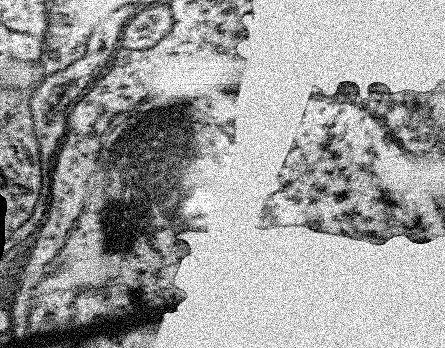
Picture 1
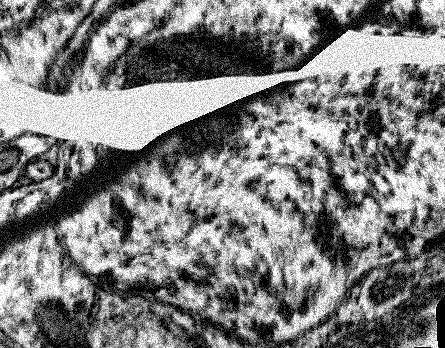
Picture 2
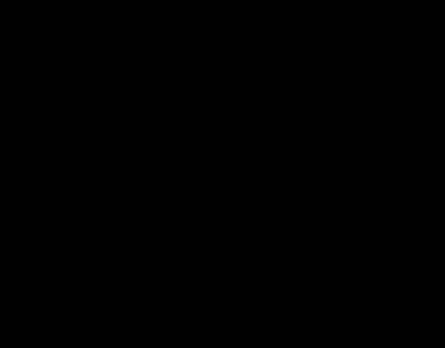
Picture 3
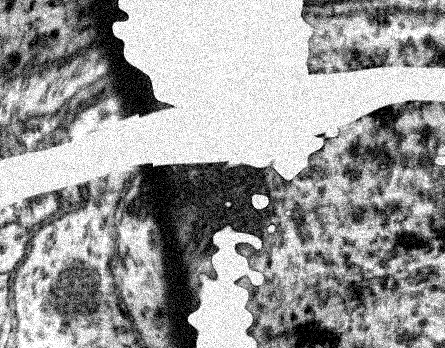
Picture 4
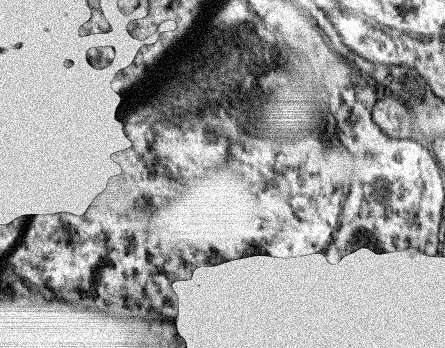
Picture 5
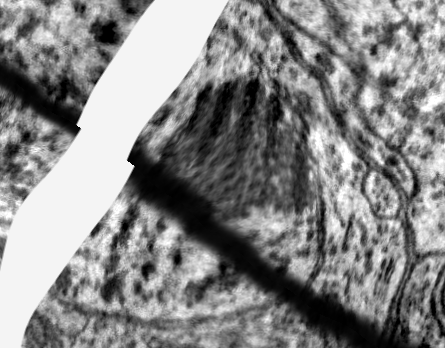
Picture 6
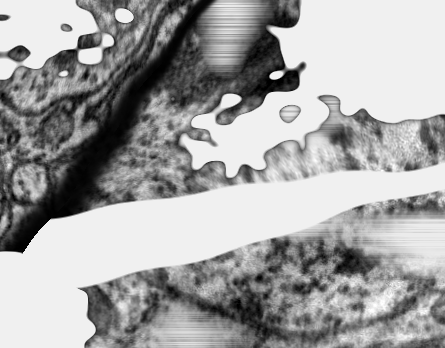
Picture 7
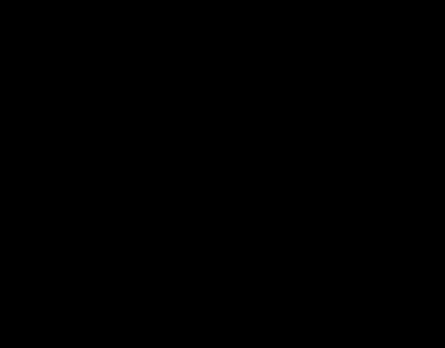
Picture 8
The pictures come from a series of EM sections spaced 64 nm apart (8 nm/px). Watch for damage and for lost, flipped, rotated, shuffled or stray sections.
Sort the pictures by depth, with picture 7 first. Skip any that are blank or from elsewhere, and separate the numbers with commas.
7, 4, 2, 5, 6, 1

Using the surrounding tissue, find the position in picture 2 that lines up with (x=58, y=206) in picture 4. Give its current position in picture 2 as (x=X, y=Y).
(x=23, y=180)

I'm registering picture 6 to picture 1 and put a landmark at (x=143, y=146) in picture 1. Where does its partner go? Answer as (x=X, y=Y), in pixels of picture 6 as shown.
(x=264, y=138)

